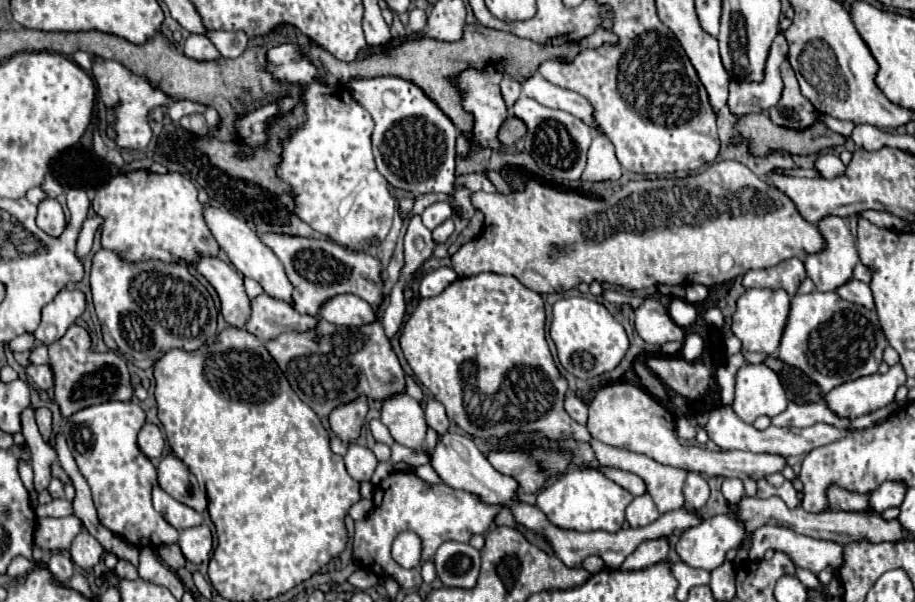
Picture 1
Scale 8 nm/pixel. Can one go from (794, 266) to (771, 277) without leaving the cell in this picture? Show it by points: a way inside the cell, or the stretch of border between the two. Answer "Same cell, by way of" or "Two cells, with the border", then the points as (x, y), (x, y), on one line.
Same cell, by way of (781, 268)

